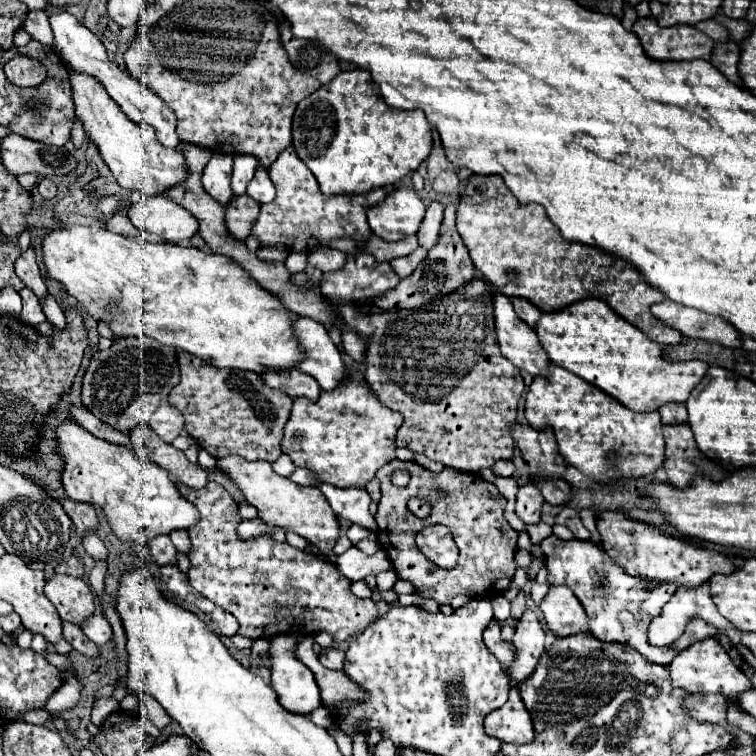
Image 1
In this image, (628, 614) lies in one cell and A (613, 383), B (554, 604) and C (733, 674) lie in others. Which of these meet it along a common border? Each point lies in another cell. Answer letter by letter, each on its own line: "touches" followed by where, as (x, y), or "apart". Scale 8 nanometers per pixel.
A: apart
B: touches (577, 600)
C: touches (690, 645)

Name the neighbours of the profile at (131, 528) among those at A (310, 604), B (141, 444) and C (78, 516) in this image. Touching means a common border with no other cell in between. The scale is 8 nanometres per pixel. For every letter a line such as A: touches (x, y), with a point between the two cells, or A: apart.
A: touches (190, 503)
B: touches (152, 463)
C: touches (80, 501)

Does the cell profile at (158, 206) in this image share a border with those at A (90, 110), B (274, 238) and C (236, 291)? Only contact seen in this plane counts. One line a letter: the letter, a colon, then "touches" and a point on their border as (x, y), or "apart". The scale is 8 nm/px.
A: touches (153, 195)
B: apart
C: touches (176, 243)

